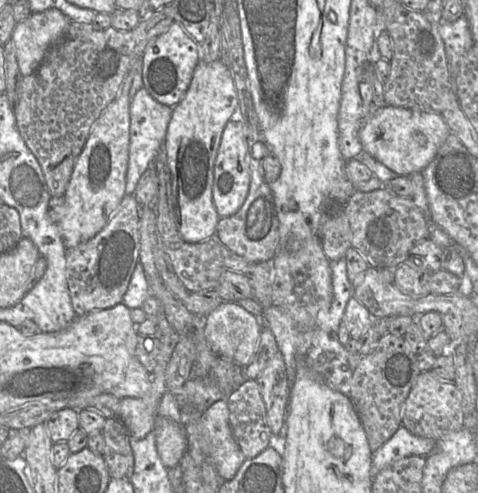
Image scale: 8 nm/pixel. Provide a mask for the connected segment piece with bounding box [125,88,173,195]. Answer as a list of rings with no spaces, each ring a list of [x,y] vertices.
[[[146,88],[140,89],[132,98],[130,105],[130,145],[125,195],[134,193],[140,177],[154,163],[159,149],[164,145],[172,111],[173,107],[158,102]]]

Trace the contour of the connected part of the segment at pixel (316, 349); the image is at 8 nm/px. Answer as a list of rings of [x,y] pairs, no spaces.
[[[346,259],[332,261],[331,272],[333,285],[331,305],[327,311],[321,311],[318,314],[315,326],[311,330],[304,334],[298,333],[290,317],[272,304],[263,309],[262,318],[273,333],[278,349],[283,355],[289,388],[296,376],[298,359],[304,357],[305,366],[312,378],[349,397],[353,371],[349,365],[345,347],[338,339],[338,328],[343,319],[347,302],[350,298],[354,298],[353,287],[347,276]]]

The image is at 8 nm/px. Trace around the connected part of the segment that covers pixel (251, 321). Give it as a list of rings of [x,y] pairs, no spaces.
[[[223,302],[204,317],[203,328],[204,337],[215,354],[244,368],[255,354],[262,325],[243,307],[233,302]]]

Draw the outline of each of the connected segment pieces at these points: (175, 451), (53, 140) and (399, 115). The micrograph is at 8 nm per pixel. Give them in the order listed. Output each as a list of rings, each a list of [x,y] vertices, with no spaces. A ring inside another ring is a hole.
[[[157,416],[153,432],[155,433],[157,453],[163,466],[167,470],[176,467],[188,447],[184,425]]]
[[[169,5],[155,9],[150,16],[142,18],[137,27],[128,31],[120,31],[113,27],[96,30],[91,23],[71,20],[64,35],[49,47],[36,71],[22,77],[13,111],[19,132],[40,164],[52,197],[64,195],[92,125],[118,96],[134,61],[142,57],[147,45],[166,32],[173,23]]]
[[[386,105],[369,114],[359,130],[364,151],[399,176],[421,172],[452,133],[439,113]]]

